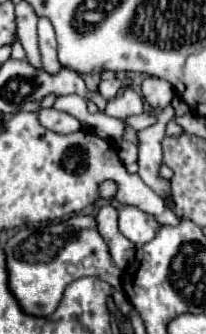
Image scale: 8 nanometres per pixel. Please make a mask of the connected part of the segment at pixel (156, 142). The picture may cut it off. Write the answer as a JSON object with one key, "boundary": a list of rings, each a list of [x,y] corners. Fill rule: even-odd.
{"boundary":[[[156,122],[154,126],[148,126],[146,130],[138,132],[140,146],[138,146],[138,176],[144,180],[146,186],[150,186],[166,204],[166,208],[174,210],[174,202],[170,198],[170,180],[162,178],[158,174],[158,168],[162,164],[162,138],[164,138],[166,124]]]}

